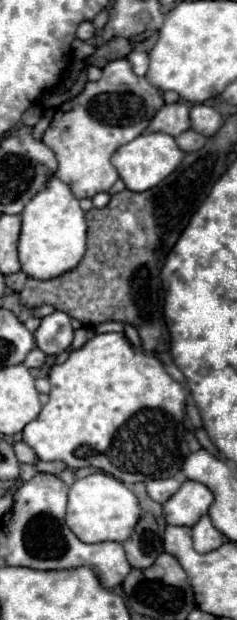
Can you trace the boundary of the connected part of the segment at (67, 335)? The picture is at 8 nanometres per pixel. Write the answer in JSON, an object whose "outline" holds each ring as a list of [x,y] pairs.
{"outline":[[[52,312],[50,316],[44,316],[38,330],[36,330],[36,346],[50,356],[58,356],[64,352],[74,336],[74,330],[70,326],[70,316],[64,312]]]}

